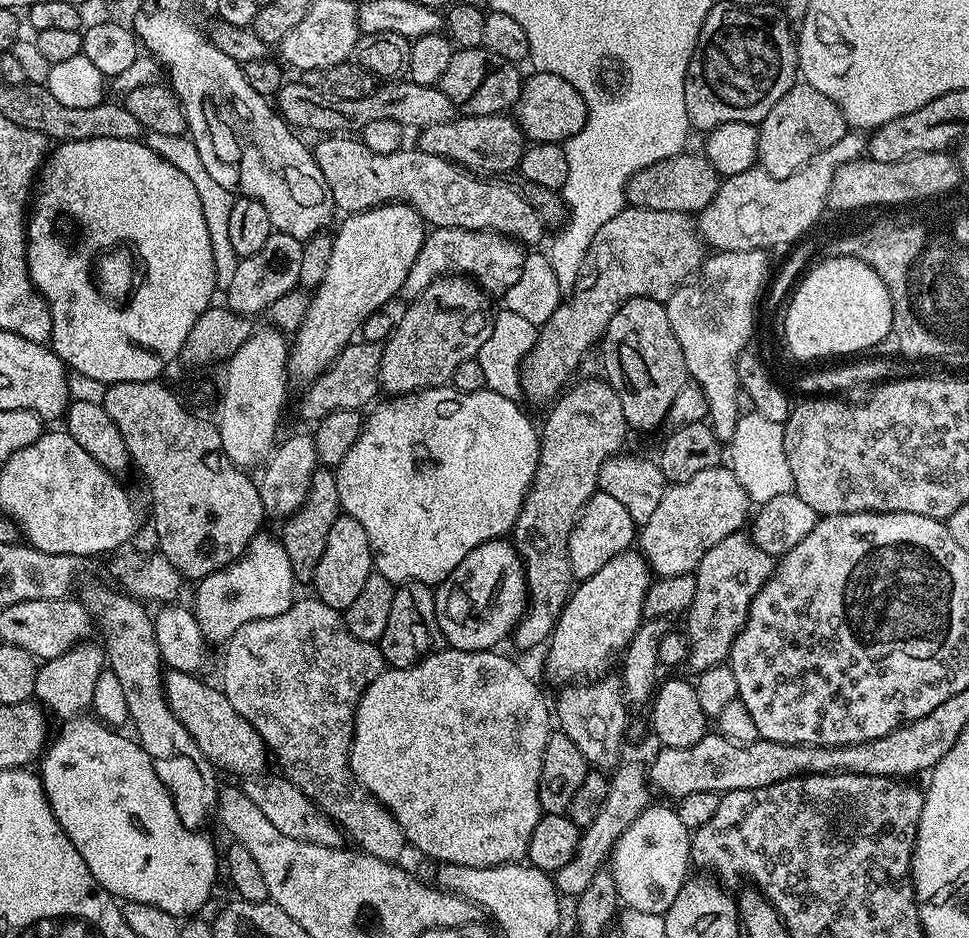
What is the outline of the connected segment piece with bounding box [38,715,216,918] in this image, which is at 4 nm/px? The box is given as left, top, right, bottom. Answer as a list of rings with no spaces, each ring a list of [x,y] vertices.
[[[91,715],[88,716],[76,716],[73,720],[66,721],[61,726],[56,741],[54,741],[54,736],[39,761],[41,764],[40,768],[38,767],[38,775],[44,783],[44,793],[50,802],[50,810],[54,810],[54,818],[58,818],[58,822],[70,838],[70,842],[74,842],[74,850],[78,850],[78,854],[82,854],[82,862],[86,862],[86,866],[90,866],[90,874],[94,874],[94,878],[109,894],[124,902],[133,900],[134,902],[146,902],[146,906],[158,906],[158,910],[166,910],[166,914],[177,918],[195,917],[199,913],[196,911],[211,898],[212,887],[216,884],[216,848],[212,845],[211,838],[203,836],[205,834],[203,831],[193,830],[182,824],[178,818],[178,810],[174,810],[172,795],[166,790],[166,786],[162,786],[162,778],[158,778],[152,760],[146,754],[146,750],[142,750],[139,742],[132,738],[127,740],[120,733],[123,731],[113,730],[109,725],[97,722]]]

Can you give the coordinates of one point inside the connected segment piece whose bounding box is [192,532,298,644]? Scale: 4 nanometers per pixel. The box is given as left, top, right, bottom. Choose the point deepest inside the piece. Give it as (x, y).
(260, 584)

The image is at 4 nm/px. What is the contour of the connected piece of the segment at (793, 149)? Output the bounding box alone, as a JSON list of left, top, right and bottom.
[758,82,846,178]

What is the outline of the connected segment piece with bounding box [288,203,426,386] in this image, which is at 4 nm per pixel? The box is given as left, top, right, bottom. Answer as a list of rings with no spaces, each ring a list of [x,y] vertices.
[[[379,204],[364,212],[353,212],[343,217],[340,229],[332,236],[330,263],[326,278],[311,293],[306,318],[302,326],[294,333],[294,343],[288,354],[288,374],[300,386],[307,386],[317,380],[338,358],[338,354],[353,343],[361,326],[370,318],[370,314],[381,311],[397,295],[403,293],[404,283],[414,266],[414,258],[424,245],[426,225],[424,219],[408,204]]]

